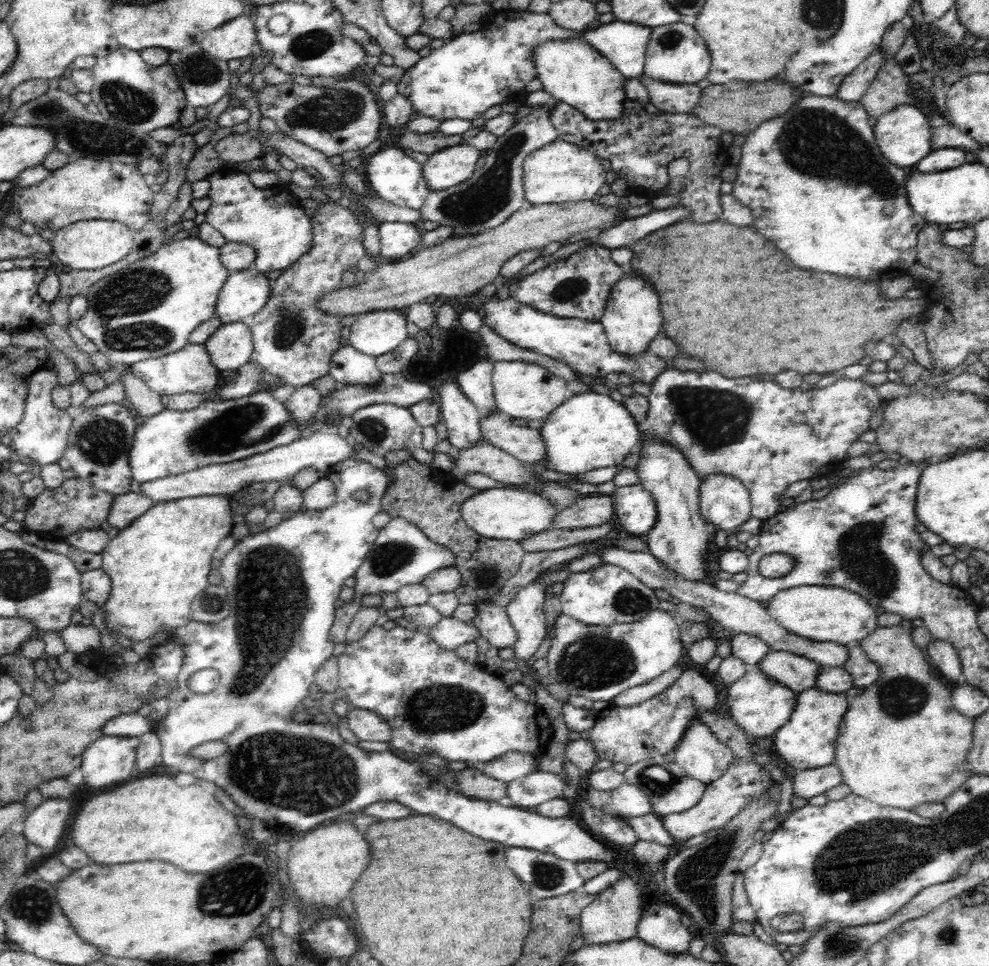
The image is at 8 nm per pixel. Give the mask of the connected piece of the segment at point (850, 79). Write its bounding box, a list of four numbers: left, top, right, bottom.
[835,49,884,102]

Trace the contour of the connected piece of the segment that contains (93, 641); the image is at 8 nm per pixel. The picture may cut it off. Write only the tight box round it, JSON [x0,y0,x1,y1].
[57,620,102,653]

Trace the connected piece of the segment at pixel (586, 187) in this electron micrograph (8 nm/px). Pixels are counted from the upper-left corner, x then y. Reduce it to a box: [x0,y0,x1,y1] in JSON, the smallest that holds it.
[523,138,606,205]

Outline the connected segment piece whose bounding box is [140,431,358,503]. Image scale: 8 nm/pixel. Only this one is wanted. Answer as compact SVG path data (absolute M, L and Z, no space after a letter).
M336 431L309 432L306 436L290 442L290 444L275 446L266 452L249 456L244 460L211 464L198 470L183 472L178 476L166 476L166 478L160 478L154 482L144 482L140 485L140 493L152 499L154 503L198 496L231 495L253 482L287 482L303 468L314 467L316 470L326 471L333 464L350 459L356 446L358 446L358 442L352 443L350 438L342 437Z

